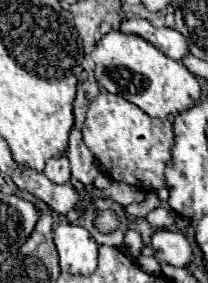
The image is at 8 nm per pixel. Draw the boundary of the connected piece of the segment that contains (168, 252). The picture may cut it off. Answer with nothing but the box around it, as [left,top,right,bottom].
[152,229,192,267]

